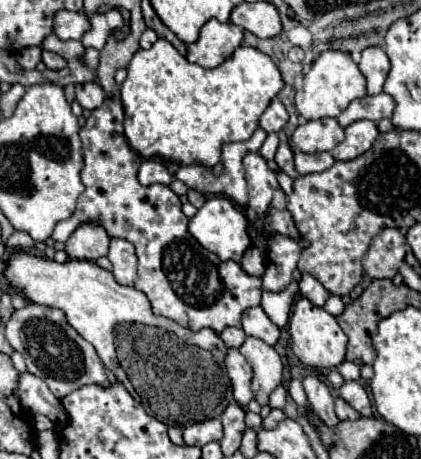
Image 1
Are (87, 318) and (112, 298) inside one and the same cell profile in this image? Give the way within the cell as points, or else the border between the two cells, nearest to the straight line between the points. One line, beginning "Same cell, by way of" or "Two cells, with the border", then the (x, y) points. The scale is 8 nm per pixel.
Same cell, by way of (101, 314)

